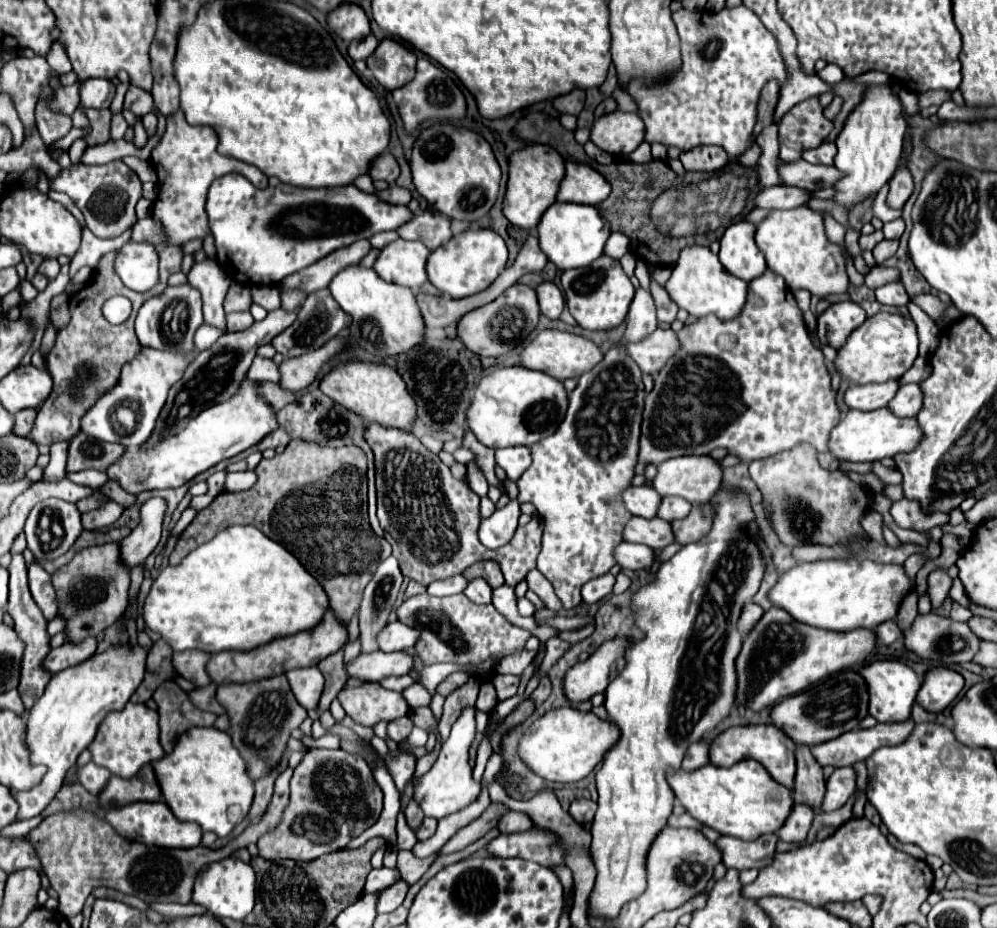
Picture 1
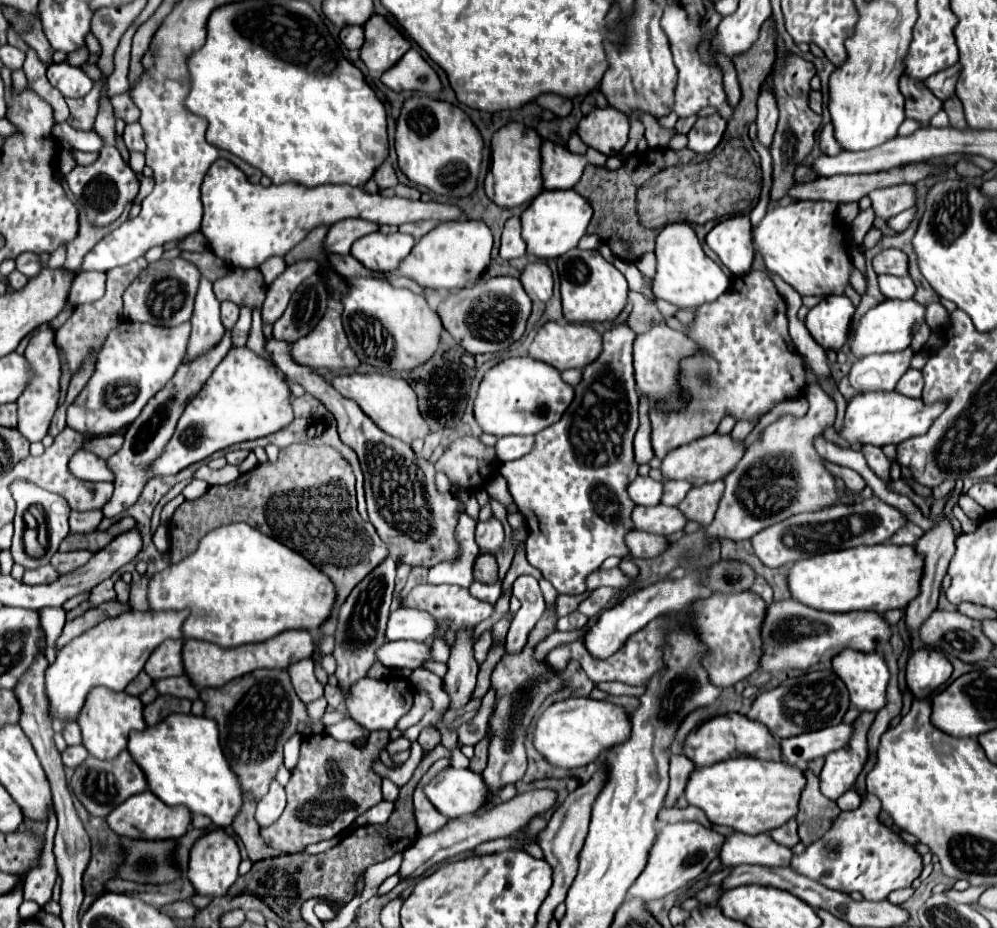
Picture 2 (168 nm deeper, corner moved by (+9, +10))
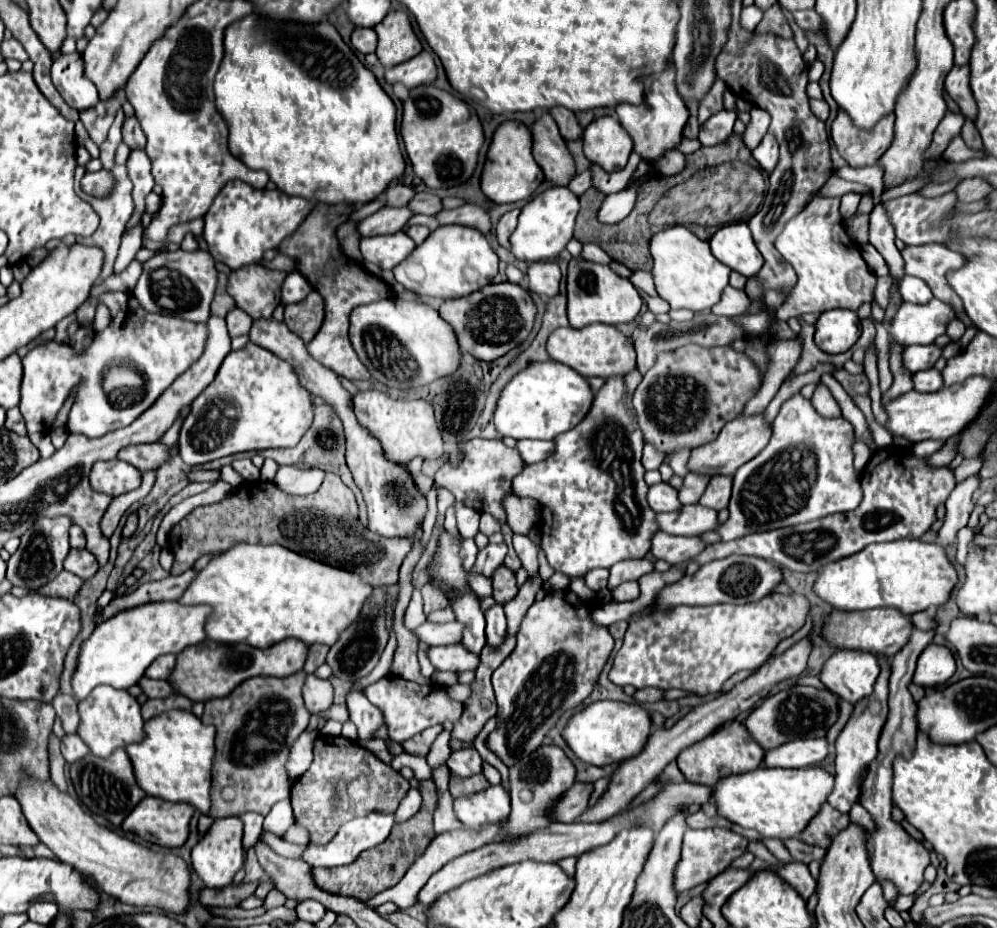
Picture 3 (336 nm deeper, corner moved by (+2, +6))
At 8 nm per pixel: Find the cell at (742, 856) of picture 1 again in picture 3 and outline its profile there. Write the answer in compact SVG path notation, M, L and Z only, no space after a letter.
M791 861L791 863L785 863L785 867L781 867L781 869L777 869L777 867L771 867L771 869L777 871L803 897L803 901L809 901L809 897L813 895L815 887L817 887L817 881L811 877L805 863Z

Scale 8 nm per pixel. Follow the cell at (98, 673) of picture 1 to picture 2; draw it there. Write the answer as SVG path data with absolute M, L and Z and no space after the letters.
M126 611L114 619L98 623L58 651L58 659L46 669L46 695L52 729L62 733L64 727L78 719L86 695L94 687L124 691L124 687L144 669L150 653L166 639L180 639L180 627L188 611Z

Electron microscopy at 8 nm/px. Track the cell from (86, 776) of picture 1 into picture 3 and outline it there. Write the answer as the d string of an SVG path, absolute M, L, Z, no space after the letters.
M65 735L61 739L61 753L67 763L75 763L89 753L89 747L77 735Z

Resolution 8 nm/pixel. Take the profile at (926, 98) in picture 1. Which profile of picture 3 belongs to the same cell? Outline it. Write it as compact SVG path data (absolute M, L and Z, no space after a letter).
M953 67L947 77L945 77L945 91L949 93L949 97L959 105L959 109L963 111L965 119L975 121L977 119L977 103L971 95L971 87L969 87L969 67Z

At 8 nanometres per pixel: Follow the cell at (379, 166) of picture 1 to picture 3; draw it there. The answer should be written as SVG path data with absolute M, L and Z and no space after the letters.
M393 183L393 185L385 191L385 195L387 195L387 205L389 205L389 207L405 207L405 205L413 199L415 191L413 191L411 187L407 187L407 185Z

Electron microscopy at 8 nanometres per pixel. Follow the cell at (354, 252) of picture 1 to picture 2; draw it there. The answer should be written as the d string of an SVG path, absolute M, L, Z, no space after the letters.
M348 219L346 223L336 223L334 227L330 227L324 243L322 243L322 255L348 255L352 249L352 243L368 233L378 231L376 223L366 223L364 219Z

